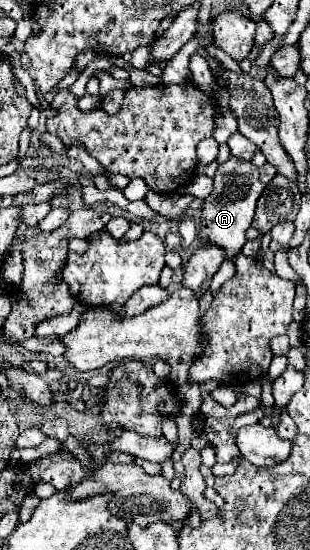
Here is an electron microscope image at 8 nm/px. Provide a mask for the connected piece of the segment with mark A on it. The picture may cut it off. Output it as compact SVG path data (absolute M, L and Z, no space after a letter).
M231 157L227 163L219 165L213 181L213 193L205 199L207 203L203 205L203 213L201 213L201 233L199 233L199 241L201 243L215 243L219 247L225 249L227 257L233 257L241 251L245 239L245 231L251 227L253 221L253 213L255 213L255 203L259 199L259 195L263 193L263 189L267 187L267 183L275 177L275 167L265 163L262 167L253 167L251 161L239 159L239 157Z

